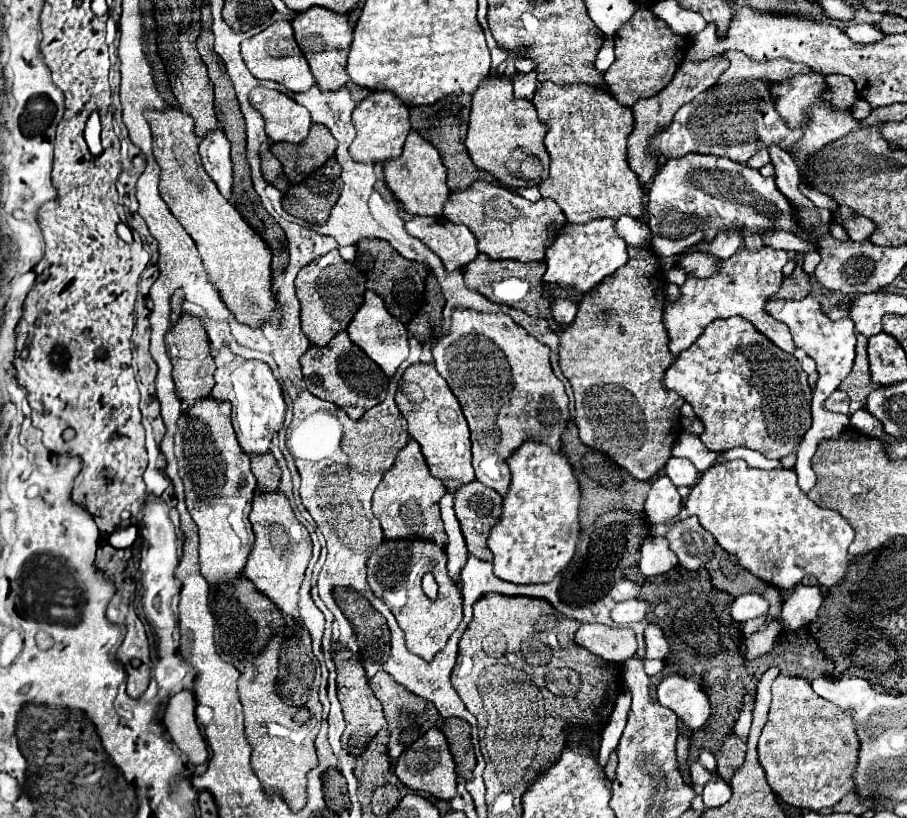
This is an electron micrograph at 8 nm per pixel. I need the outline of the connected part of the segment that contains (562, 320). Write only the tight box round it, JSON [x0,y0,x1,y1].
[550,298,578,330]

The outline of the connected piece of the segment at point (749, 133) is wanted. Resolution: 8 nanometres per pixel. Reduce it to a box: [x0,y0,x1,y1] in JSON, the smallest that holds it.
[652,80,804,164]

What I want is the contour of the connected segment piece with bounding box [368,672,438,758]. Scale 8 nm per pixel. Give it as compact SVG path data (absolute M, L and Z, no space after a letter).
M378 672L368 682L370 682L370 688L374 690L374 696L382 702L384 716L388 720L388 726L386 726L390 732L388 754L392 758L398 758L406 750L406 742L416 742L424 732L428 732L432 726L438 724L438 710L434 708L432 702L404 690L402 684L396 684L396 680L392 680L386 672Z

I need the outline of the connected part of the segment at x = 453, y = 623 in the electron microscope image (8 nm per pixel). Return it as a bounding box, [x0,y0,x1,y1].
[368,538,462,660]

